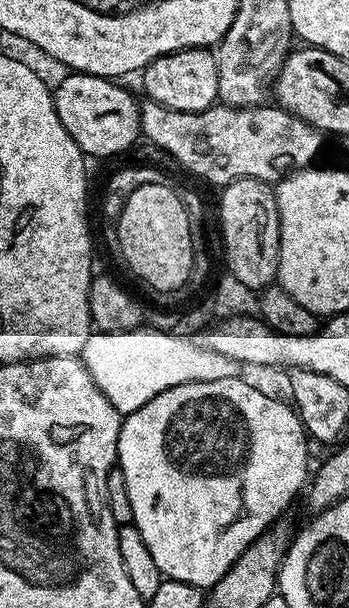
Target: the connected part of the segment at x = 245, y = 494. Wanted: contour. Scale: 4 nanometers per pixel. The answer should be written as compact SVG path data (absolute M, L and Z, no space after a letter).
M235 376L234 378L218 378L218 382L190 382L182 386L174 386L170 390L162 390L162 394L150 398L150 402L146 402L146 406L134 410L120 421L116 459L118 467L126 478L126 494L130 494L132 523L142 534L142 539L145 540L151 556L154 557L161 577L193 584L195 588L211 590L232 569L232 563L263 532L268 531L283 517L280 515L287 510L292 499L299 492L301 495L302 489L309 479L308 444L310 445L310 437L305 432L304 424L300 421L300 415L296 413L295 407L291 403L285 402L283 404L282 401L267 396L262 389L247 384L245 380Z

